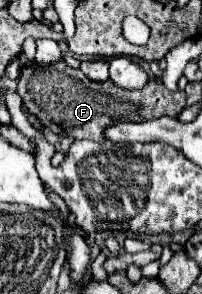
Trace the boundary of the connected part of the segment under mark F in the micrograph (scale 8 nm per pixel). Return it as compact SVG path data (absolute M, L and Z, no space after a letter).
M58 60L50 66L30 62L20 70L16 92L22 98L22 106L26 108L26 112L36 116L36 120L56 136L76 140L86 138L94 142L104 142L104 130L112 124L140 122L160 116L176 118L176 114L186 104L184 92L170 92L164 88L162 82L158 84L154 78L142 90L124 90L116 84L110 84L110 80L92 82L82 74L82 70L70 68L64 60Z

